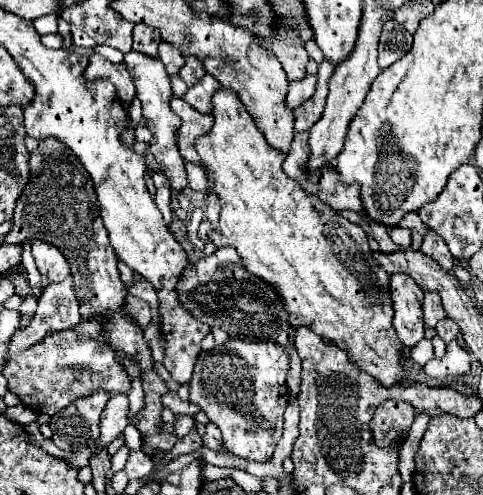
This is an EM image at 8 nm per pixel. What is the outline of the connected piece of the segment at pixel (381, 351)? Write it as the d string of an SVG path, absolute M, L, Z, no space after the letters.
M220 88L220 92L216 90L214 96L212 96L212 112L210 114L214 116L214 126L210 128L210 132L206 132L204 136L196 138L196 142L194 142L194 148L200 154L200 162L204 164L204 170L208 174L208 184L210 184L212 192L220 198L220 204L222 204L220 224L218 224L218 230L210 234L210 240L218 248L220 246L234 246L238 250L238 254L242 256L244 266L248 268L248 272L252 272L254 276L260 276L262 280L266 280L268 284L272 284L276 288L276 294L282 298L284 308L290 314L290 324L292 326L310 326L324 340L336 342L340 348L348 350L352 362L356 362L364 372L368 372L374 378L378 378L384 386L392 386L392 384L400 382L404 378L404 370L402 370L402 344L400 344L400 340L398 340L398 336L396 336L396 332L392 328L392 300L388 296L388 274L380 266L376 266L376 260L372 260L366 232L358 224L354 224L354 222L346 220L344 216L340 216L338 212L332 212L332 208L328 208L328 204L324 204L316 196L310 196L308 192L304 192L294 180L290 180L284 174L282 162L284 162L286 154L276 152L272 146L268 146L268 142L264 140L264 132L248 116L244 104L240 102L240 98L238 98L238 94L234 90L228 90L228 88Z

